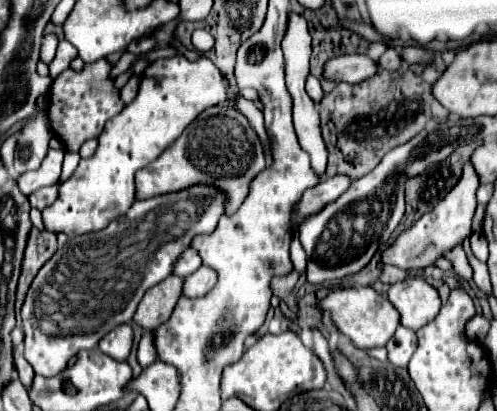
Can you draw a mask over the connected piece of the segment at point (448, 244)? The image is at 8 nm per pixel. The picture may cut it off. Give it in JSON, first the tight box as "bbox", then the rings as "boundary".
{"bbox":[383,163,479,269],"boundary":[[[467,163],[459,185],[455,185],[455,189],[451,189],[451,193],[447,193],[447,197],[431,213],[425,213],[411,229],[407,229],[397,237],[397,241],[383,253],[383,263],[397,265],[401,269],[423,269],[423,267],[435,265],[435,261],[441,259],[443,253],[461,245],[463,239],[471,235],[471,221],[477,207],[477,201],[475,201],[477,187],[479,187],[479,181],[475,177],[475,171]]]}

